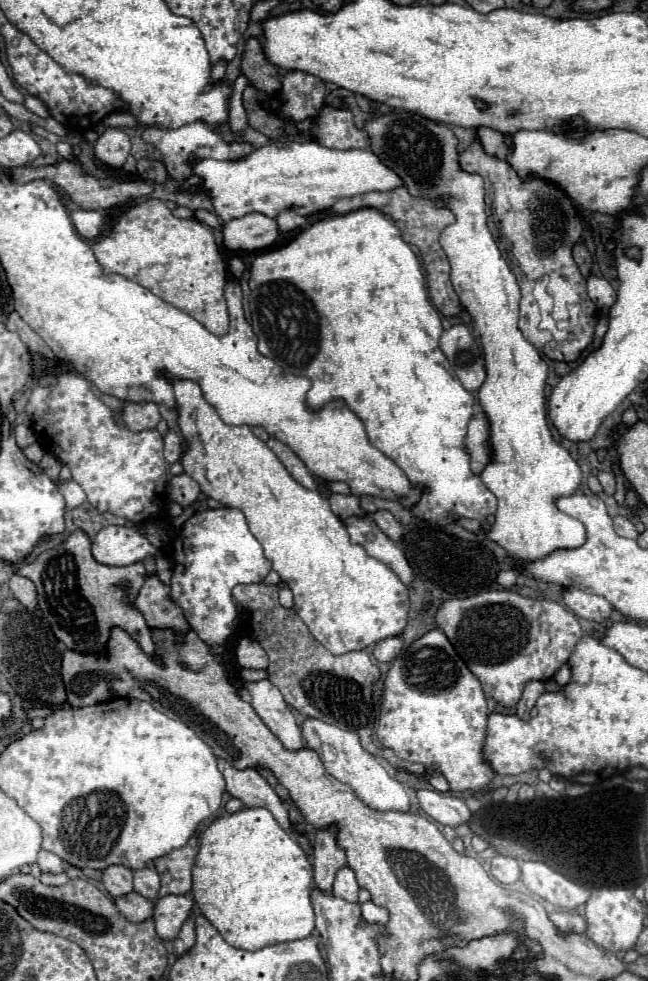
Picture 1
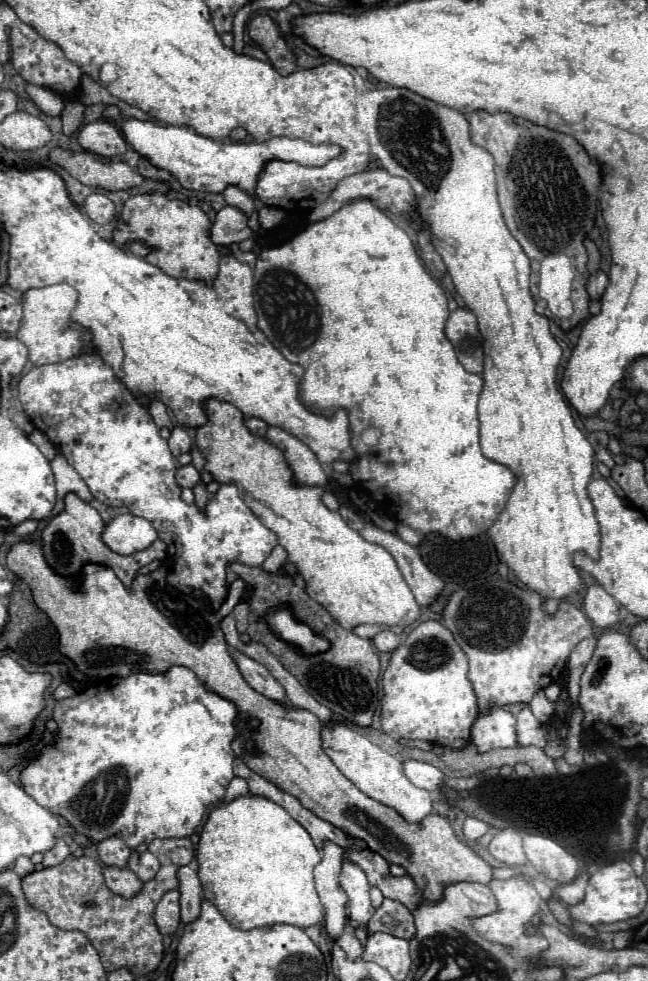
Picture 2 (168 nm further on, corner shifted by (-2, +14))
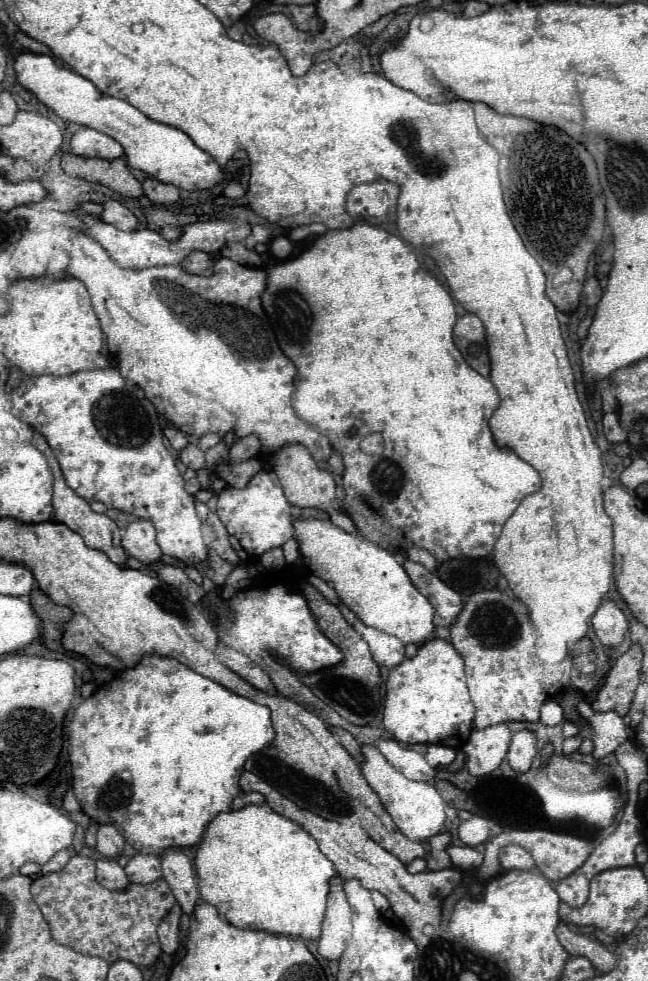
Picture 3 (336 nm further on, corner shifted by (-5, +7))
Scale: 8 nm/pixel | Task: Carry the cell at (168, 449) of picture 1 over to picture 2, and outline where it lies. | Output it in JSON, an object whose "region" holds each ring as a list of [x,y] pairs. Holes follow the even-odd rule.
{"region":[[[176,426],[176,428],[172,430],[170,438],[168,438],[168,446],[170,446],[170,450],[172,450],[174,456],[180,456],[182,452],[190,452],[192,442],[190,442],[190,436],[188,436],[186,428]]]}

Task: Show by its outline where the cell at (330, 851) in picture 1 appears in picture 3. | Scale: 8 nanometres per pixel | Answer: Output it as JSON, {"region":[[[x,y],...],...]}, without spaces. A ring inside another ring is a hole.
{"region":[[[339,875],[329,879],[327,913],[323,919],[323,933],[319,937],[319,955],[325,959],[339,959],[351,939],[351,905],[343,893],[343,881]]]}

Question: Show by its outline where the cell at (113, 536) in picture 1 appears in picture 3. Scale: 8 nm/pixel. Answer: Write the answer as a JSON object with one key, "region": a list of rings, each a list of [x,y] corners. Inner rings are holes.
{"region":[[[137,519],[127,525],[125,535],[121,539],[123,549],[129,557],[135,557],[143,563],[155,563],[161,559],[161,549],[155,541],[155,527],[145,519]]]}

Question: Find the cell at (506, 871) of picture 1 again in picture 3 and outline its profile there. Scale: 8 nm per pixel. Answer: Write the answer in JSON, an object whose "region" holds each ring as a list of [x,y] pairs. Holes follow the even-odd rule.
{"region":[[[505,845],[499,851],[499,861],[501,861],[501,867],[507,871],[511,871],[511,869],[531,871],[531,869],[535,869],[533,857],[525,849],[521,849],[519,845]]]}

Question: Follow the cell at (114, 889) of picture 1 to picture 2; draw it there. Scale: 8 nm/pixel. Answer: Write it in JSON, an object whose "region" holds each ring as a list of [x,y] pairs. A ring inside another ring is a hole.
{"region":[[[110,836],[102,842],[98,842],[98,854],[100,854],[100,860],[108,866],[120,866],[124,868],[128,864],[128,858],[130,858],[130,848],[126,846],[126,842],[120,838],[120,836]]]}

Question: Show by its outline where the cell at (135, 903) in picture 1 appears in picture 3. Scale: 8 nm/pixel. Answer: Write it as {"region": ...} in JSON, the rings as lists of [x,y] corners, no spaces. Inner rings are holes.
{"region":[[[99,859],[97,861],[97,881],[111,891],[123,891],[129,887],[129,879],[123,867],[113,859]]]}

